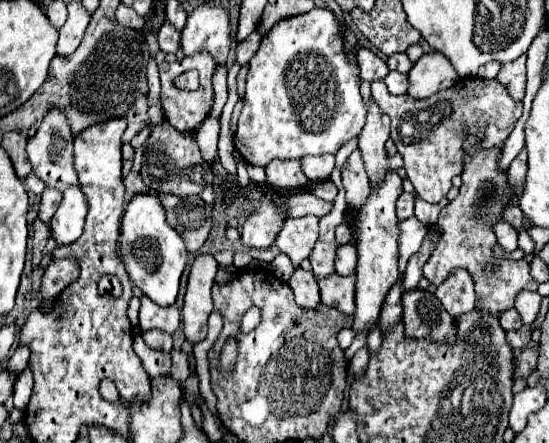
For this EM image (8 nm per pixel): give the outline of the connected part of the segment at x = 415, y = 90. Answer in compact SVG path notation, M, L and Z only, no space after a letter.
M437 51L425 53L409 71L409 95L415 99L427 99L441 89L453 87L457 79L459 75L445 55Z

